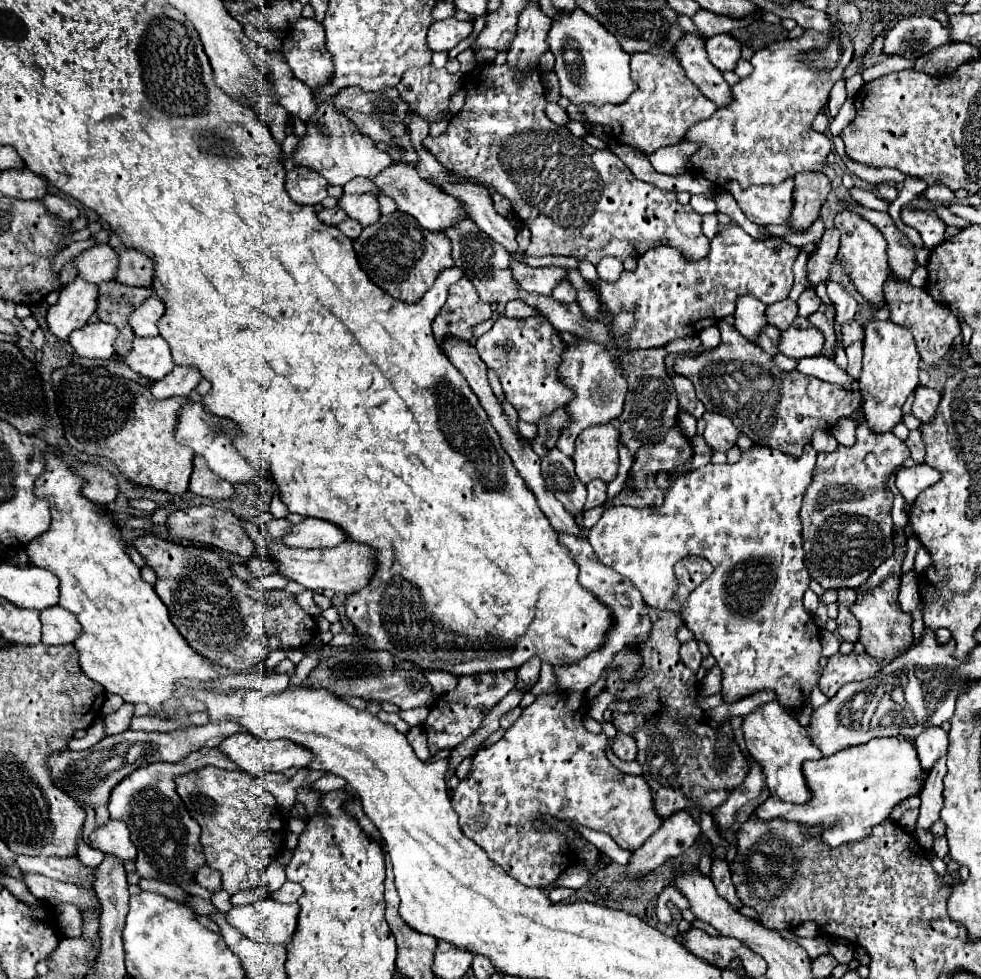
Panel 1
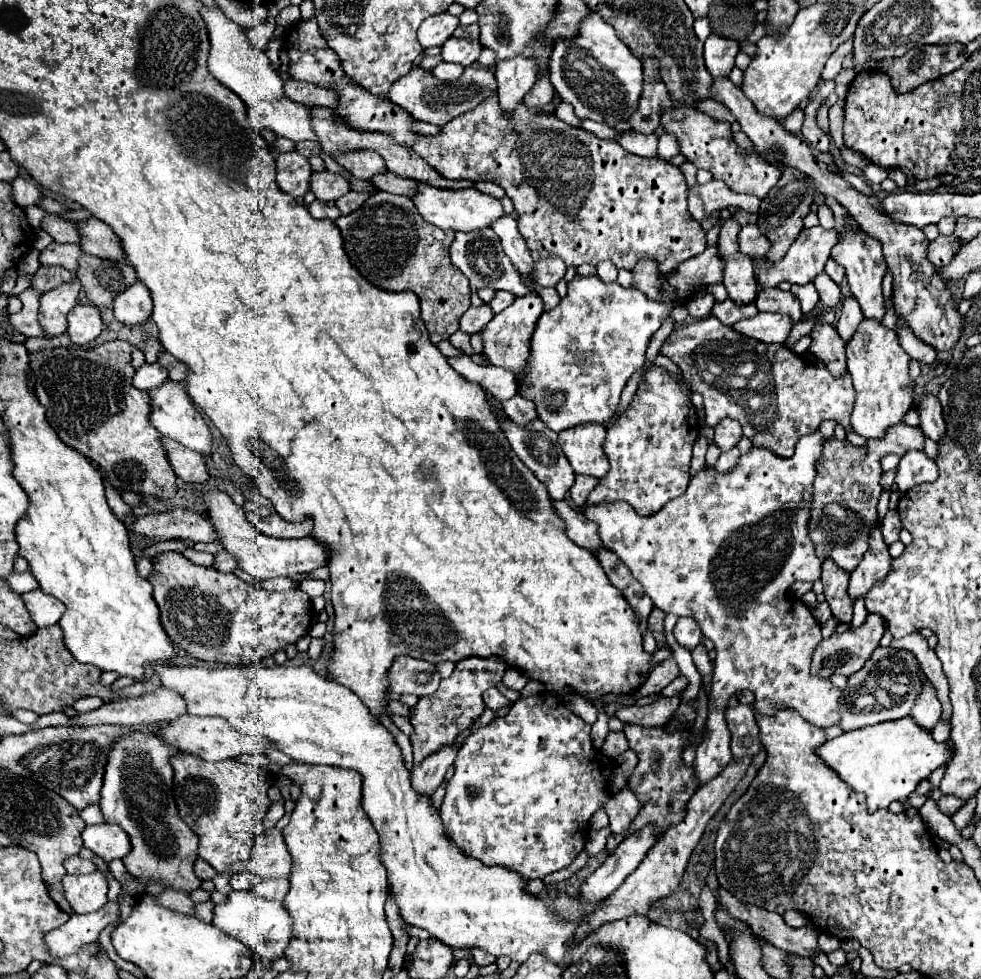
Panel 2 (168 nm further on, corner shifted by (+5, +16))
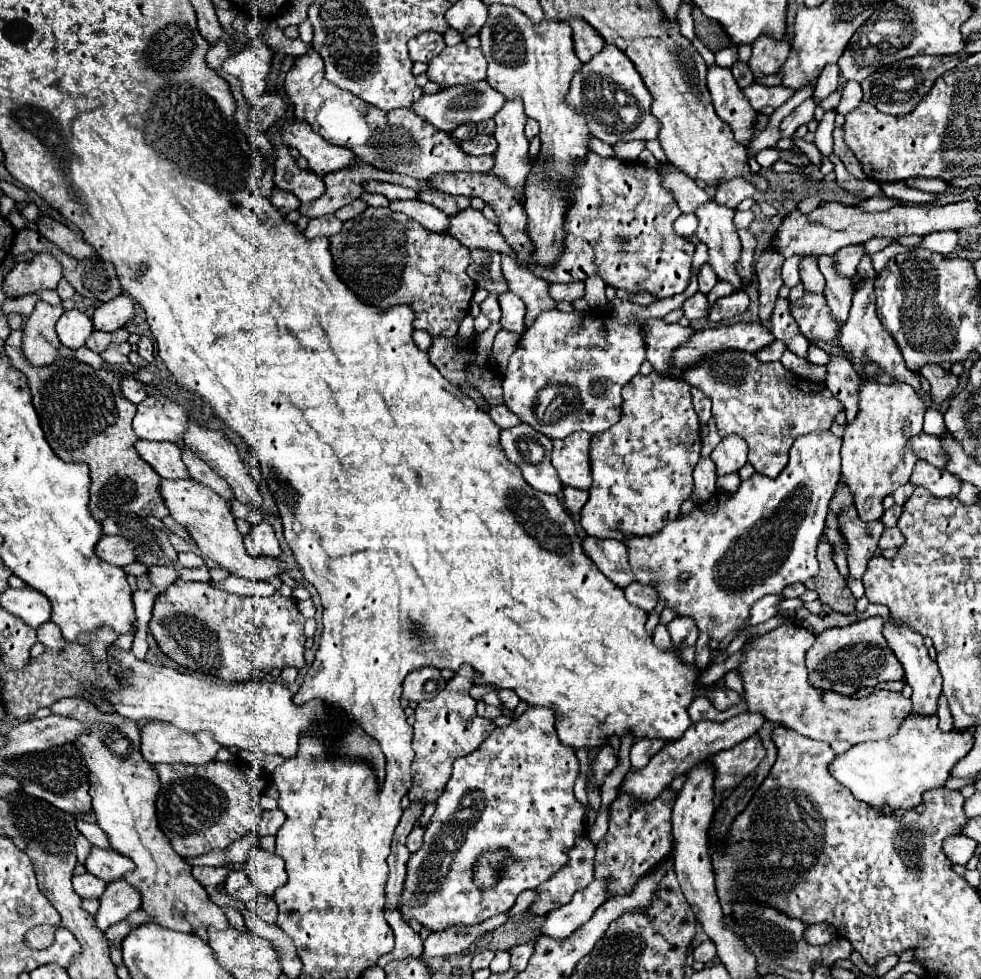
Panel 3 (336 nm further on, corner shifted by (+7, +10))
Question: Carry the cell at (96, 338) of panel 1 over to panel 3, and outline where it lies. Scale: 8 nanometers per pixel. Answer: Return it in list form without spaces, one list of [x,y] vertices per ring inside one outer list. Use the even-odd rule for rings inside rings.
[[[76,308],[66,310],[60,316],[60,320],[56,322],[56,334],[58,334],[60,342],[72,350],[84,346],[86,338],[92,334],[92,330],[94,330],[92,320]]]

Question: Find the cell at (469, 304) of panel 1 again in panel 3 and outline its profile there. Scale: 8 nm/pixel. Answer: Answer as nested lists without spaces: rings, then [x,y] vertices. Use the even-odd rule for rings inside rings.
[[[366,208],[360,216],[344,222],[340,234],[330,238],[330,252],[336,274],[364,304],[368,302],[382,310],[406,304],[414,310],[414,330],[426,330],[432,336],[456,336],[476,290],[476,284],[466,274],[466,268],[472,264],[470,250],[456,238],[448,234],[434,234],[418,222],[412,222],[406,214],[392,212],[390,208]]]

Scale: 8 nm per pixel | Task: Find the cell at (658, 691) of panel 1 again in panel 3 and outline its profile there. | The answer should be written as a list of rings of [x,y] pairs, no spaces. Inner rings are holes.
[[[666,788],[654,802],[634,802],[632,796],[620,794],[610,806],[610,826],[606,836],[596,844],[596,878],[606,880],[608,898],[618,894],[630,894],[634,884],[658,868],[672,852],[672,834],[670,834],[670,812],[676,800],[676,792]]]

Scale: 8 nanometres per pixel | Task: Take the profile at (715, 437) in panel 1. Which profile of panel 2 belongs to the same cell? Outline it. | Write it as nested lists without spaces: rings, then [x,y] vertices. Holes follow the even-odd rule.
[[[732,418],[720,420],[720,424],[714,426],[714,442],[720,446],[722,452],[736,446],[740,436],[742,436],[742,426]]]

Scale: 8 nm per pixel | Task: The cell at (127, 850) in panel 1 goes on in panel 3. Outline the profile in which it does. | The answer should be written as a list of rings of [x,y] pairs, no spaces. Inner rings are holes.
[[[92,848],[90,856],[86,858],[86,872],[94,874],[96,878],[104,882],[114,882],[122,880],[124,874],[134,870],[134,862],[116,850],[102,850],[102,848]]]

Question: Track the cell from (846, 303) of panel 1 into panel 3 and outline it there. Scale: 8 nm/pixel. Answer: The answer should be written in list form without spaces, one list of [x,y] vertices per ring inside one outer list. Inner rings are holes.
[[[856,244],[856,246],[844,246],[840,248],[834,256],[836,256],[836,262],[838,262],[838,270],[840,274],[848,276],[848,278],[854,278],[856,276],[856,268],[858,268],[858,262],[860,258],[866,254],[864,246],[862,244]]]

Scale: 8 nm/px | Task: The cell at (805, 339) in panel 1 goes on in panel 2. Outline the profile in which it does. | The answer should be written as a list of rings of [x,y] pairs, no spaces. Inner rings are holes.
[[[756,314],[754,318],[742,320],[734,324],[734,330],[738,330],[744,336],[756,338],[764,344],[784,344],[790,336],[794,322],[790,316],[778,316],[778,314]]]

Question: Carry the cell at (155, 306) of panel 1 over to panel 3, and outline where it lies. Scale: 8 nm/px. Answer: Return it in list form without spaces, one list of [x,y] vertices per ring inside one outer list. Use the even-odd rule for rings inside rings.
[[[120,294],[118,298],[114,298],[106,304],[100,304],[94,310],[92,322],[94,322],[96,330],[114,332],[114,330],[122,328],[126,322],[130,322],[132,316],[134,316],[134,300],[128,298],[126,294]]]

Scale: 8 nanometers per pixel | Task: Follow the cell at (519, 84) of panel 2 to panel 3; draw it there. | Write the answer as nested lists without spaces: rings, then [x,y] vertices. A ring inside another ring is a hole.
[[[508,100],[504,110],[496,114],[496,132],[494,138],[498,142],[496,150],[496,166],[494,174],[500,174],[500,180],[510,186],[516,194],[524,192],[524,182],[530,174],[528,160],[528,138],[524,136],[526,116],[524,104],[520,100]]]

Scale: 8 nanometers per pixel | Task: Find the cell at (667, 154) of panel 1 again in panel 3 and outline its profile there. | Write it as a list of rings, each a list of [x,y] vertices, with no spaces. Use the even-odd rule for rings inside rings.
[[[766,148],[757,154],[757,162],[762,168],[772,166],[780,158],[780,153],[774,148]]]

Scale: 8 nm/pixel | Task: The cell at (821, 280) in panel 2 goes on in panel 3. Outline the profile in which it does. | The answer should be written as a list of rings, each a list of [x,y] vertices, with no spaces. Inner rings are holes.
[[[806,256],[800,260],[800,278],[806,290],[816,292],[816,294],[824,292],[824,276],[820,274],[814,256]]]

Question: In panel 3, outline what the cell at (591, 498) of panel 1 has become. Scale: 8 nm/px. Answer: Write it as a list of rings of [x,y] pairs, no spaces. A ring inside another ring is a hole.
[[[564,488],[564,504],[572,514],[578,514],[582,510],[582,506],[588,500],[588,492],[586,490],[576,490],[576,488]]]

